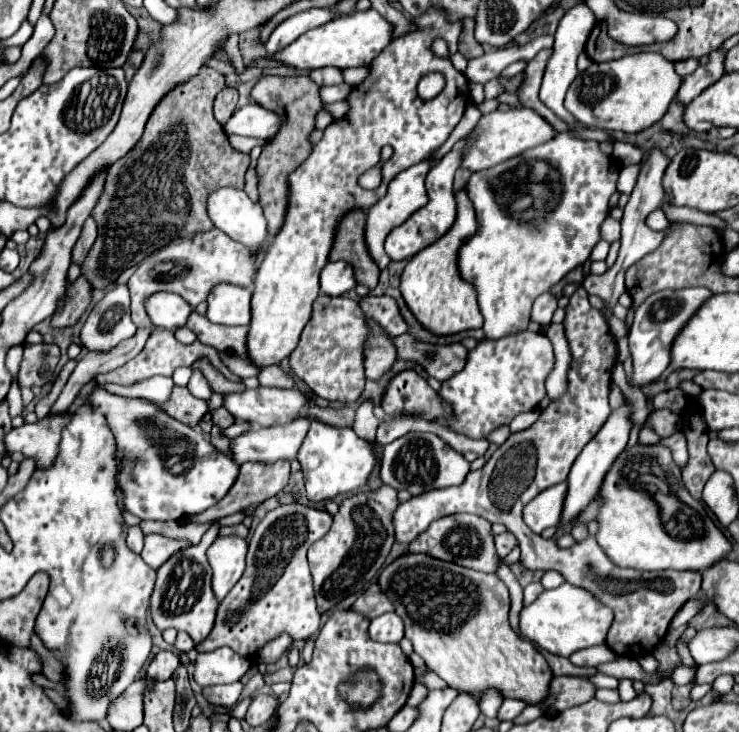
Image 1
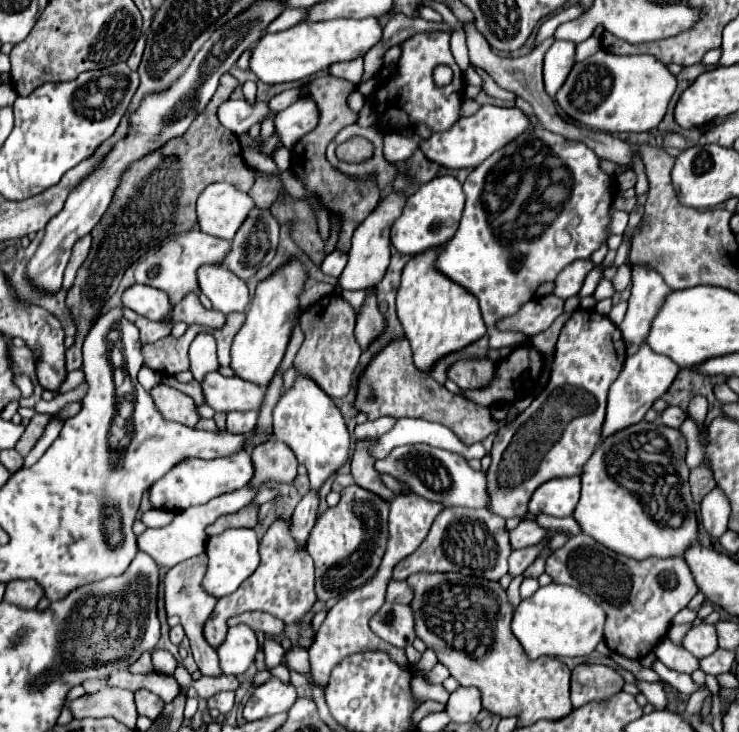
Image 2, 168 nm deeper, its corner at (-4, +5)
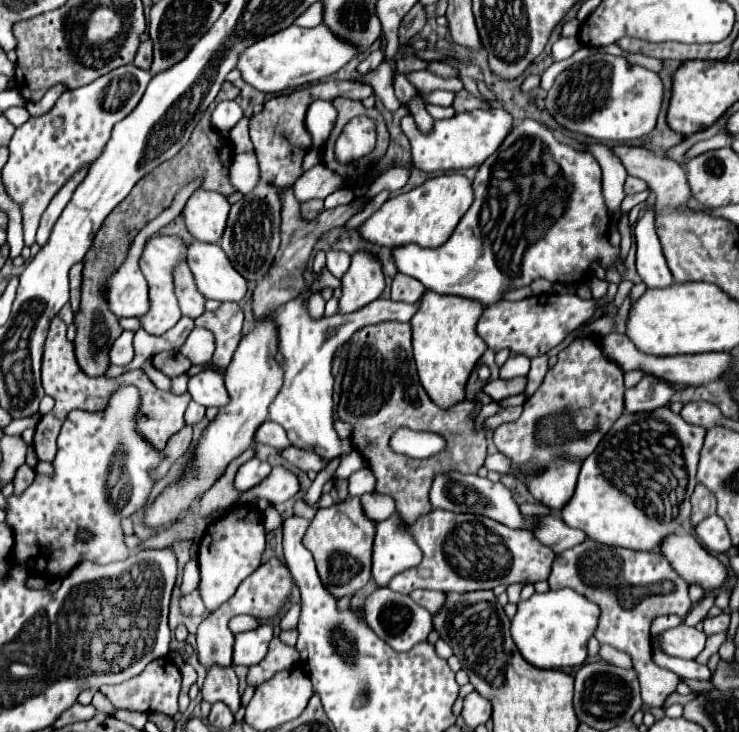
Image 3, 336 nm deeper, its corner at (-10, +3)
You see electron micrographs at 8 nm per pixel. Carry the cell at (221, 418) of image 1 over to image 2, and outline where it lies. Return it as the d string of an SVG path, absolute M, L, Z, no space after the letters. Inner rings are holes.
M253 411L227 413L227 429L233 433L247 433L249 429L255 427L255 423L257 423L257 413L253 413Z

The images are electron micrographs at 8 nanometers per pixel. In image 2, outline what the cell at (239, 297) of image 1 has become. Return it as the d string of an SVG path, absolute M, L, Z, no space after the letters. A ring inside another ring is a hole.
M205 265L199 269L201 293L205 293L213 309L229 313L245 313L249 305L249 287L243 279L229 273L223 265Z

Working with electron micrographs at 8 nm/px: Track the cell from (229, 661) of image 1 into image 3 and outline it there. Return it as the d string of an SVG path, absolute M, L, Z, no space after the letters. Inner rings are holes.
M263 623L253 631L245 631L235 635L235 651L233 651L233 663L251 667L259 663L269 647L269 641L273 639L273 625Z

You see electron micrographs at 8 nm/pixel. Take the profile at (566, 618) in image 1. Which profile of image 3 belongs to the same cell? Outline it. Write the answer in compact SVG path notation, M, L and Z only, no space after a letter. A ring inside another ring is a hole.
M559 589L559 591L547 591L547 593L535 593L527 601L519 601L517 613L511 619L511 637L521 653L521 657L539 669L561 669L561 667L575 667L581 665L587 657L587 639L593 637L595 621L599 621L599 607L591 603L589 599L583 599L583 595L571 591L571 589Z

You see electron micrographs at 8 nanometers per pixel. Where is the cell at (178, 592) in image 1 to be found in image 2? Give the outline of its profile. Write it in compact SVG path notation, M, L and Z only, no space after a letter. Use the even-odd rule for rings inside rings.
M201 553L197 557L191 557L175 567L171 567L163 579L165 583L165 609L167 609L167 615L173 617L177 615L181 619L181 625L187 633L187 639L193 647L191 653L197 667L201 669L203 675L221 675L221 669L219 669L219 661L217 661L217 653L215 649L205 641L203 637L203 627L205 627L205 621L209 619L209 615L213 613L215 609L215 603L217 603L217 597L213 597L211 593L207 593L203 589L203 577L205 577L205 569L207 569L207 553Z

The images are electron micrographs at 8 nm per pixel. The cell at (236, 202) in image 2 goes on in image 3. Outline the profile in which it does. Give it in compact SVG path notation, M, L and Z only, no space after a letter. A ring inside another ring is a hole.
M197 189L185 203L181 217L185 221L187 231L205 243L219 243L219 235L223 235L223 227L227 223L229 203L225 195L215 191Z

